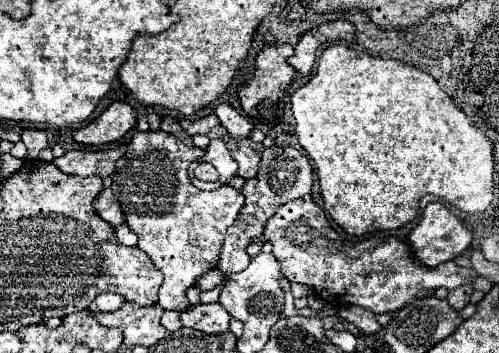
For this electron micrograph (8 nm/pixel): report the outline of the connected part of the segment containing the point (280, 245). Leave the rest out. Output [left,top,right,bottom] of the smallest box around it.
[264,199,478,313]

